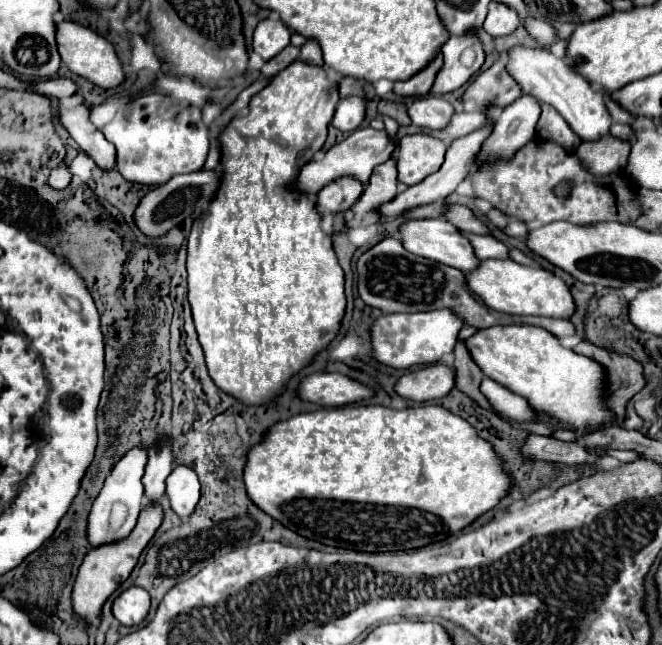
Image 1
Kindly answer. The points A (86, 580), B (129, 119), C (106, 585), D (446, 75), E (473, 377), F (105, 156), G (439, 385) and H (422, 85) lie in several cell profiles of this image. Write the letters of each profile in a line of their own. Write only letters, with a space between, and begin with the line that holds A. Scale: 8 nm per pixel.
A C
B
D
E
F
G
H

